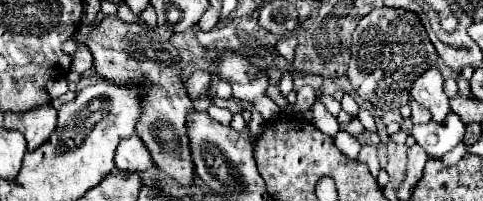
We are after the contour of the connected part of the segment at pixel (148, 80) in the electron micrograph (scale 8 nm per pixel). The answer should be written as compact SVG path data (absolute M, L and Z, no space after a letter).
M105 16L89 34L89 50L93 52L95 74L111 84L141 84L143 88L143 118L135 126L135 134L151 152L153 162L161 172L181 184L193 184L193 162L187 140L187 114L193 102L187 96L181 78L181 56L155 28L147 24L125 24L117 16Z

